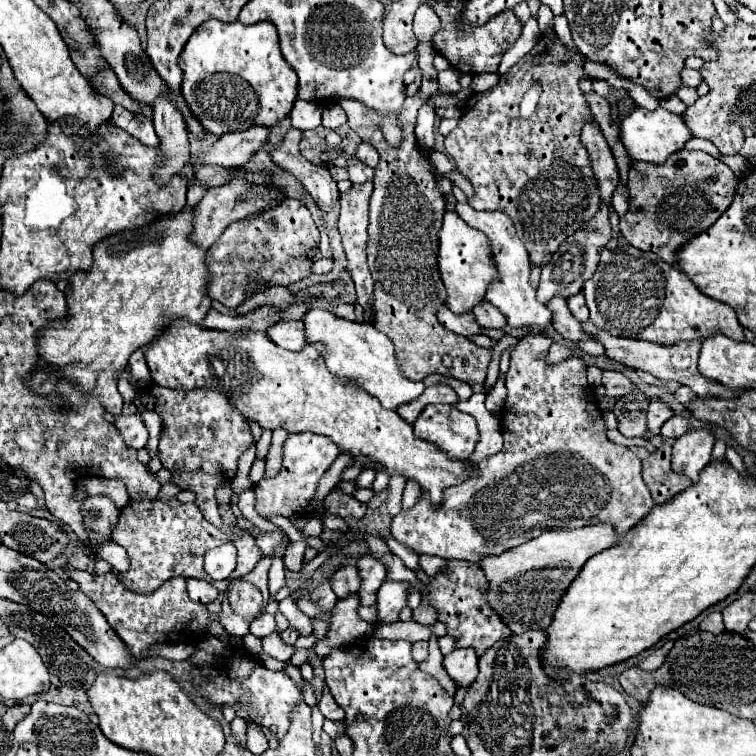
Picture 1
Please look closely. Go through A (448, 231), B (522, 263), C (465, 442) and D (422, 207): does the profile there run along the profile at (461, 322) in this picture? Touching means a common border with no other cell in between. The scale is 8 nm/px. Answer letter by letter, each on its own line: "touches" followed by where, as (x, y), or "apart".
A: touches (456, 312)
B: apart
C: apart
D: touches (448, 328)

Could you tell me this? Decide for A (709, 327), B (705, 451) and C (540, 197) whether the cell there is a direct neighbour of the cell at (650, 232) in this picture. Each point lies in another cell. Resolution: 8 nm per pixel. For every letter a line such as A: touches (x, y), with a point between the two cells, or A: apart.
A: touches (655, 254)
B: apart
C: apart

